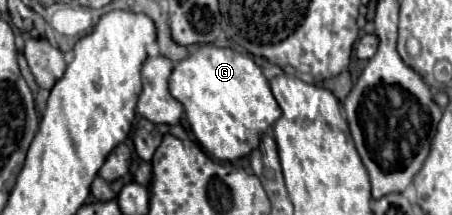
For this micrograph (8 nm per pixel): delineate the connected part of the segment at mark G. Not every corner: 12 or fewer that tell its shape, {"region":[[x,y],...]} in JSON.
{"region":[[229,47],[177,61],[169,91],[199,145],[247,157],[281,117],[261,69]]}

